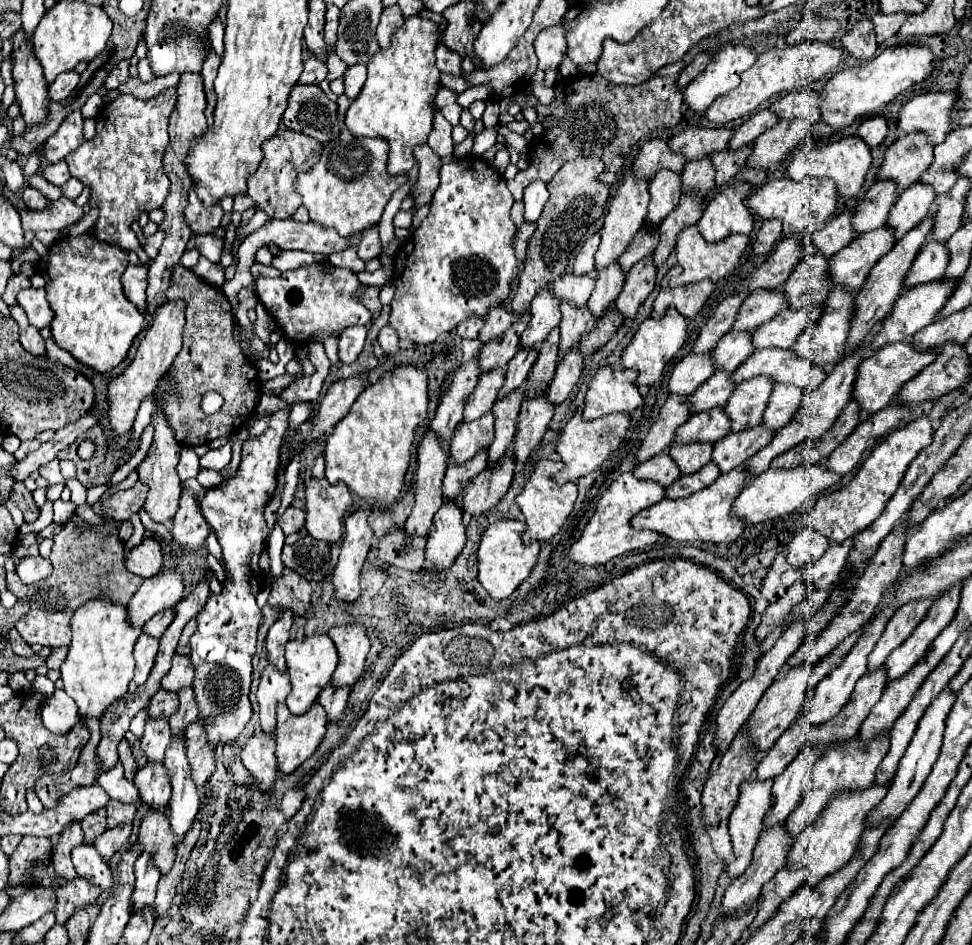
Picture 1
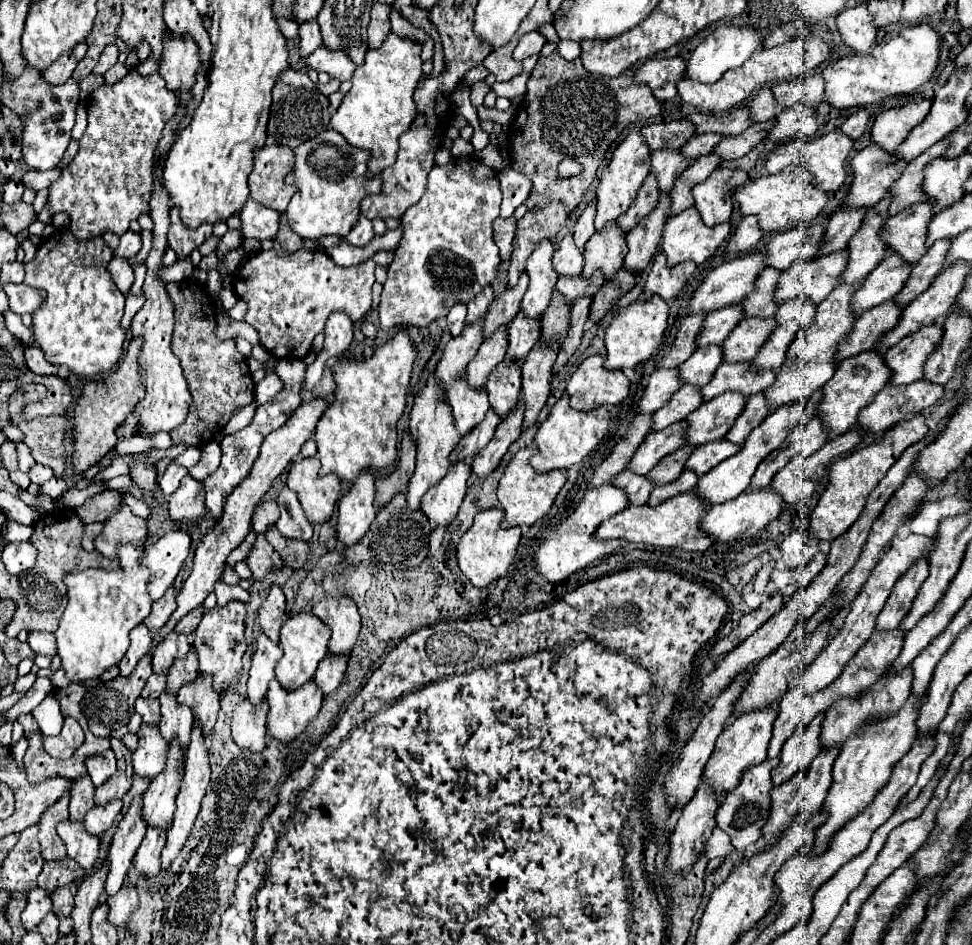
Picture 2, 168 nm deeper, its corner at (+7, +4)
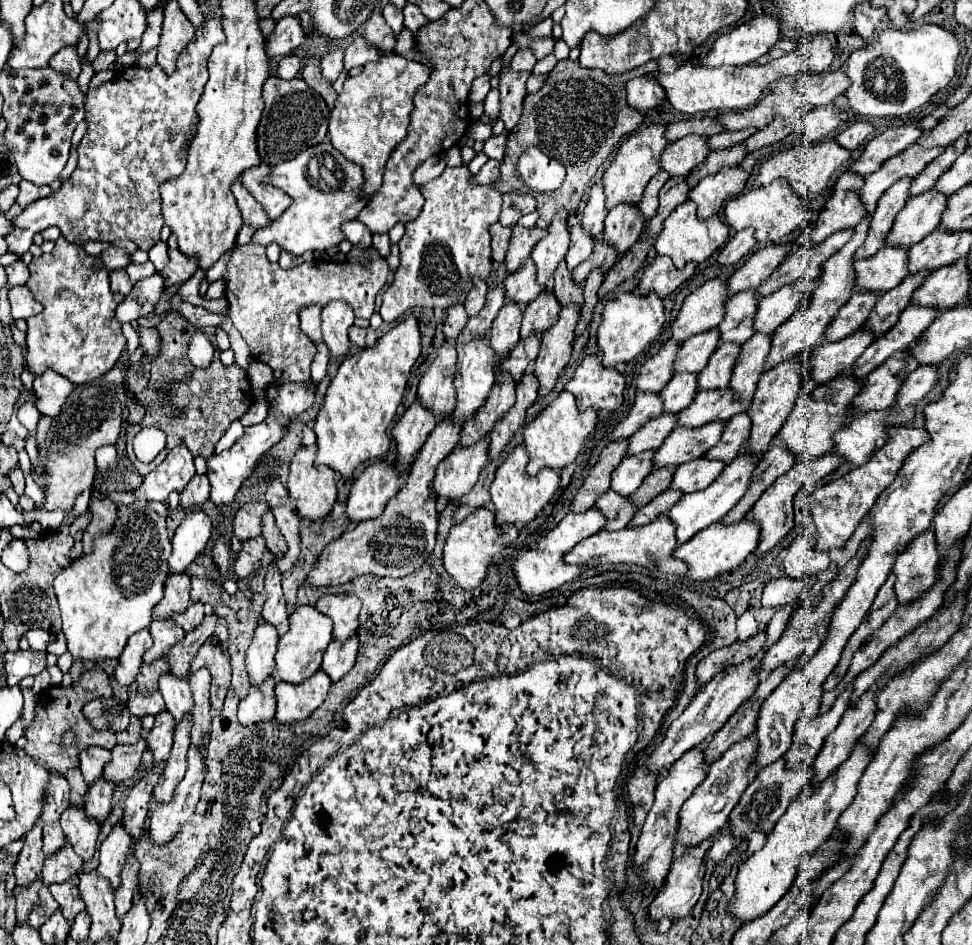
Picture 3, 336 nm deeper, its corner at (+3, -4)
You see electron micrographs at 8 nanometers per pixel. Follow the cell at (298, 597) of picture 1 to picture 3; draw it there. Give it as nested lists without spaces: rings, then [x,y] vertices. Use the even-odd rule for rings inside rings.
[[[262,536],[246,540],[244,546],[242,546],[242,550],[238,552],[236,564],[234,564],[237,577],[245,579],[250,576],[256,570],[256,566],[262,562],[262,558],[266,556],[266,552],[268,552],[268,548],[266,548],[266,542],[264,542]]]

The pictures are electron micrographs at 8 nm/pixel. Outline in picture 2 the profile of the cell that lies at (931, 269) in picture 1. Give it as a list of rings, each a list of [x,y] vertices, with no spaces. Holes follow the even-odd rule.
[[[886,252],[886,258],[880,262],[880,266],[866,276],[862,288],[858,294],[854,294],[854,310],[866,312],[894,298],[902,290],[910,270],[912,266],[906,264],[898,254]]]

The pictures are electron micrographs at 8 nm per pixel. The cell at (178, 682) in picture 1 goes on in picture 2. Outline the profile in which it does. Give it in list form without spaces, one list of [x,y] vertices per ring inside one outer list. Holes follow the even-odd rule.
[[[170,632],[152,652],[152,672],[154,674],[166,674],[166,670],[170,668],[174,658],[188,654],[188,650],[190,650],[188,638],[184,634]]]

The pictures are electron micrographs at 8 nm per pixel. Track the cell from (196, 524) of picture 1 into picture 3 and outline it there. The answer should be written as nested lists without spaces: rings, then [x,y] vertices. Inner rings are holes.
[[[196,474],[188,482],[188,486],[180,492],[180,506],[186,512],[192,512],[192,510],[200,508],[208,498],[210,498],[210,480],[206,476]]]

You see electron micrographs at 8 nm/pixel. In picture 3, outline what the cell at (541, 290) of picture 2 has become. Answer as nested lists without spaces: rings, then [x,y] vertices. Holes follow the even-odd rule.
[[[558,214],[558,218],[554,218],[554,222],[548,226],[548,236],[542,238],[532,250],[532,260],[538,270],[538,282],[542,286],[542,292],[548,292],[552,288],[552,274],[564,260],[570,244],[566,218],[568,214]]]

